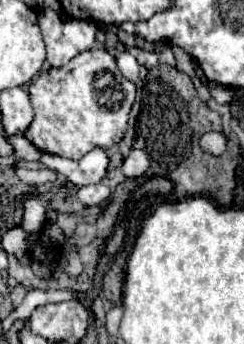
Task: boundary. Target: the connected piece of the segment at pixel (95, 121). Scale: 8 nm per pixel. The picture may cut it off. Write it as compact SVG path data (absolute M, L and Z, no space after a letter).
M99 47L83 51L65 67L39 73L29 85L29 97L35 119L25 137L41 151L77 161L95 147L111 149L123 139L135 101L135 85L121 75L115 57Z

